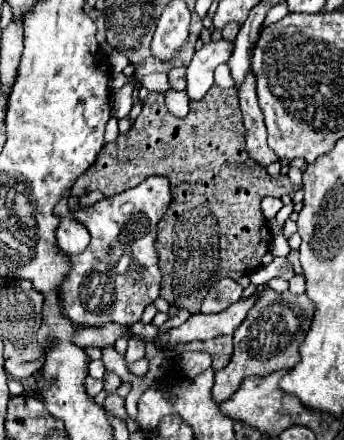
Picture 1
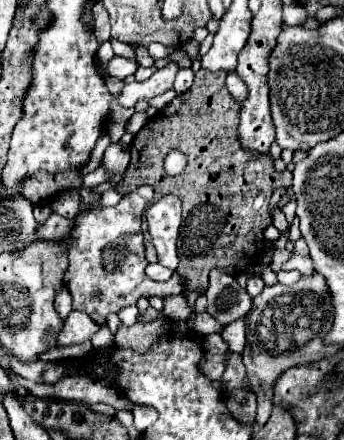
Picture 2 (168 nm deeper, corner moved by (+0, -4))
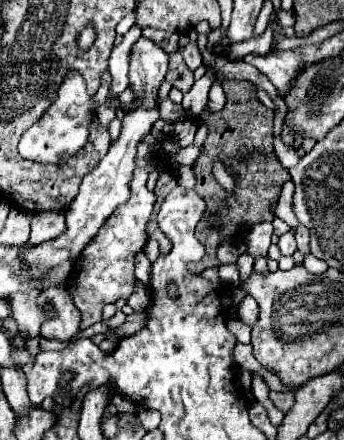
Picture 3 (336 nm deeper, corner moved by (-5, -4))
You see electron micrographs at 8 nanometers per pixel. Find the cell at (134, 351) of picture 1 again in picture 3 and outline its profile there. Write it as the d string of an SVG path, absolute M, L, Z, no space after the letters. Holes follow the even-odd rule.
M144 252L137 253L137 257L135 257L135 276L146 286L150 285L149 277L151 265L151 262L148 260Z

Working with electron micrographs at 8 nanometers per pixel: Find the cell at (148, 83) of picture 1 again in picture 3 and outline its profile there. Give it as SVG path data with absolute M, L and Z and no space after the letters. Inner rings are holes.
M69 69L63 83L59 85L57 91L57 99L53 101L53 105L41 115L41 119L37 121L37 125L31 125L21 141L19 141L19 155L23 159L31 159L37 163L51 163L51 165L59 165L71 157L75 157L79 153L79 149L87 143L89 139L89 127L95 119L95 111L103 105L110 93L111 76L104 73L101 85L95 95L89 95L85 89L85 81L81 77L79 71Z

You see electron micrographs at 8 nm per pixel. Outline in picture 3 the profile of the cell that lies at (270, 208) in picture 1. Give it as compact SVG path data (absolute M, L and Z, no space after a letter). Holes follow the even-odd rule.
M287 231L285 235L281 235L279 237L279 249L281 249L281 253L283 255L293 255L295 253L295 235L293 235L293 231Z

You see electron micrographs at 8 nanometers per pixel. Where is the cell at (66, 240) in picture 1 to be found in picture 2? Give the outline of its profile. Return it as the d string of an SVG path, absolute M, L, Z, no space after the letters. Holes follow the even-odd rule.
M50 213L50 217L44 223L36 223L36 235L40 239L62 239L70 231L72 231L72 221L58 213Z

